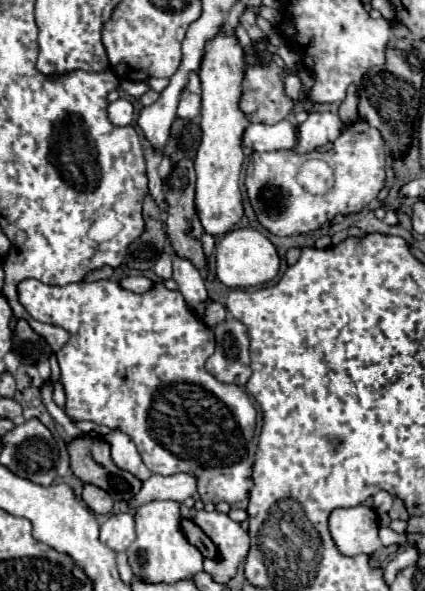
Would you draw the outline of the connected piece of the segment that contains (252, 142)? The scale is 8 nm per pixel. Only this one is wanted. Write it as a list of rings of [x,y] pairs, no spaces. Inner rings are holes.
[[[283,120],[275,126],[263,126],[263,124],[249,124],[243,134],[243,146],[255,150],[255,152],[273,152],[273,150],[285,150],[293,148],[295,138],[295,122]]]

